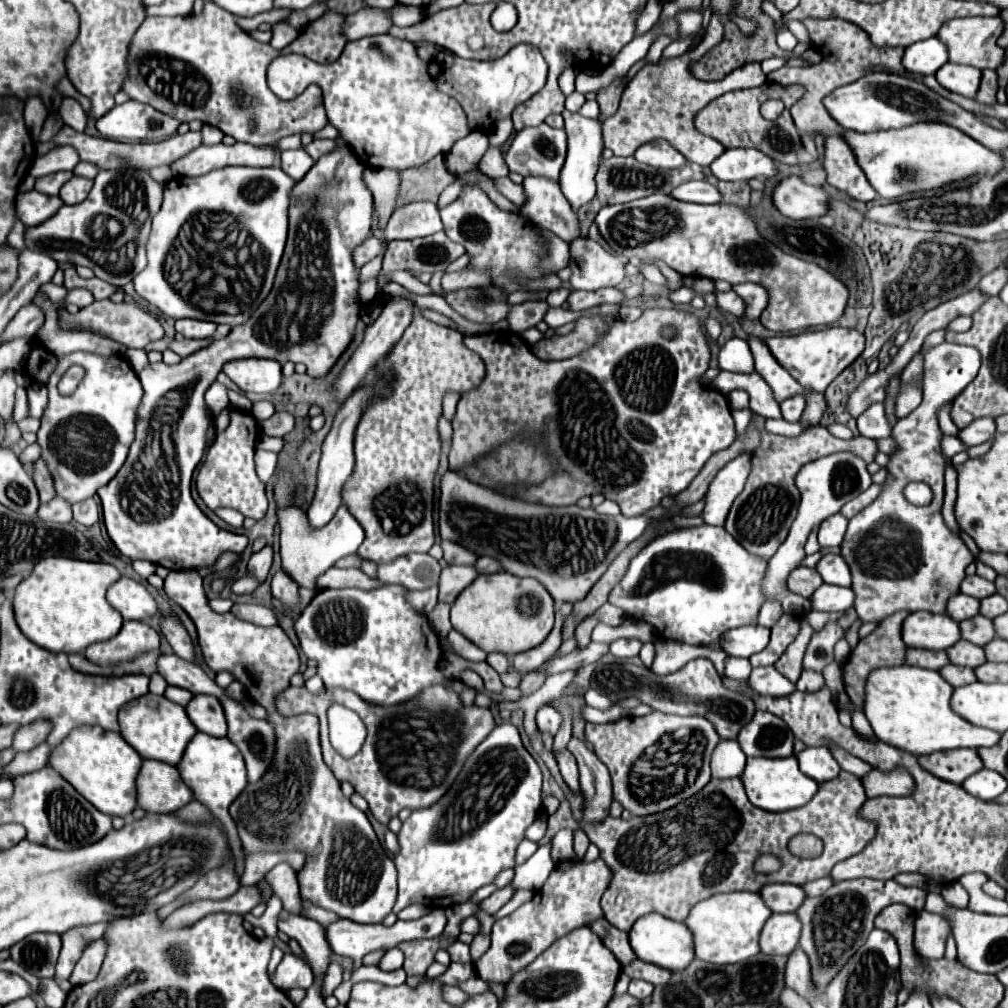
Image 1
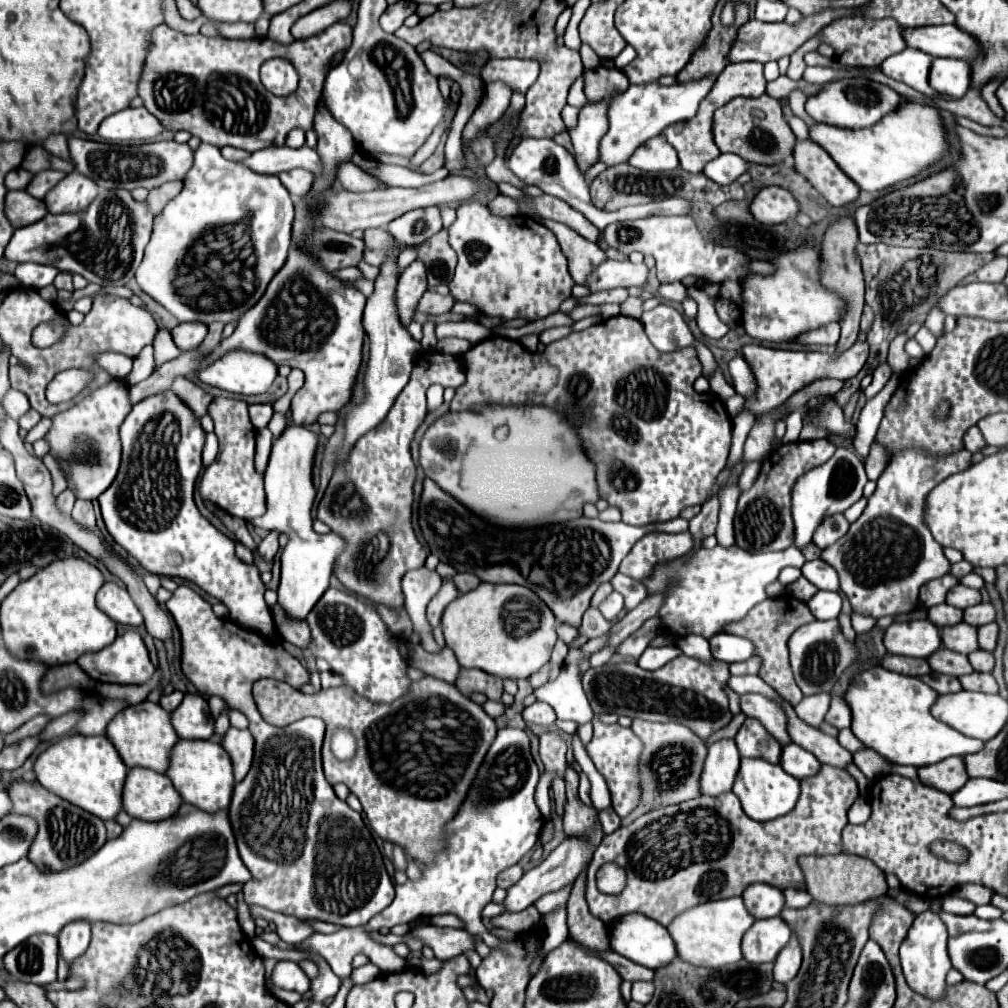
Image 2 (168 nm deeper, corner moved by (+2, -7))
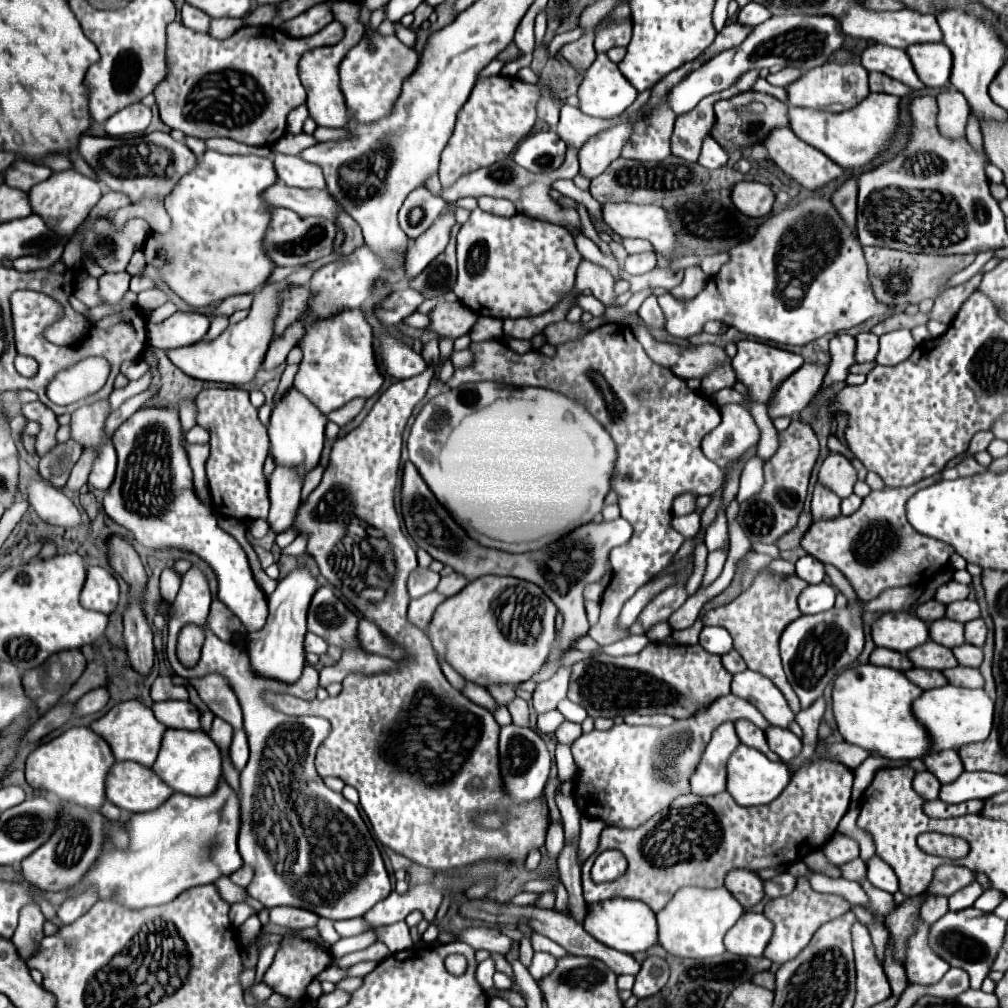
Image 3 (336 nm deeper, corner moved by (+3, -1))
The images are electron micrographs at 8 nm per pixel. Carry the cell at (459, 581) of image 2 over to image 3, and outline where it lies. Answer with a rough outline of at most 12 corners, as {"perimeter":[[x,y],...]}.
{"perimeter":[[458,573],[442,577],[438,593],[452,597],[466,587],[466,579]]}

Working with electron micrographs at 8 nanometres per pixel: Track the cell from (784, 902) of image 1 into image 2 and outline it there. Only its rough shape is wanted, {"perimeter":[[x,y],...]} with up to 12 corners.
{"perimeter":[[751,885],[743,895],[755,919],[777,917],[785,907],[783,891]]}

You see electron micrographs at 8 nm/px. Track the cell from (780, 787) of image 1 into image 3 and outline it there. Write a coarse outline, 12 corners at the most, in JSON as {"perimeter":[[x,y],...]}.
{"perimeter":[[738,745],[726,791],[738,805],[772,803],[790,783],[786,763]]}

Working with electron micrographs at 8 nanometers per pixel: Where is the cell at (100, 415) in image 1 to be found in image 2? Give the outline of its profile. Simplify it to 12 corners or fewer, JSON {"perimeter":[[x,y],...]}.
{"perimeter":[[113,379],[51,417],[45,435],[77,499],[121,463],[129,387]]}

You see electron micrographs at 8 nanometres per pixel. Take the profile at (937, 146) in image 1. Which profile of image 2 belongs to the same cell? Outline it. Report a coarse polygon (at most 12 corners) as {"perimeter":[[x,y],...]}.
{"perimeter":[[909,101],[875,129],[809,135],[863,191],[949,153],[939,111]]}

